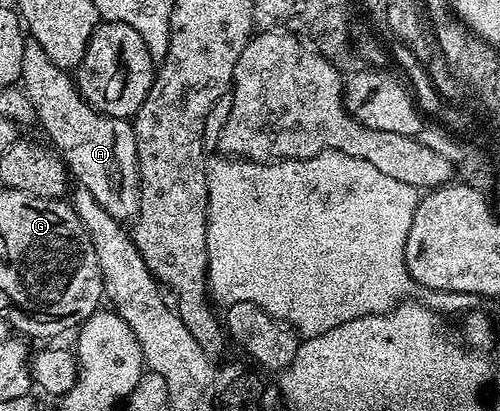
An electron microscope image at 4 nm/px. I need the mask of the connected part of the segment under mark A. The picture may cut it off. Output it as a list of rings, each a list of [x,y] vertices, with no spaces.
[[[27,36],[21,52],[21,89],[31,102],[34,117],[39,118],[51,137],[63,165],[79,181],[82,189],[93,192],[97,204],[118,222],[126,223],[139,212],[139,157],[134,125],[126,118],[110,118],[97,112],[84,100],[75,79],[64,67],[45,56],[45,48]]]

